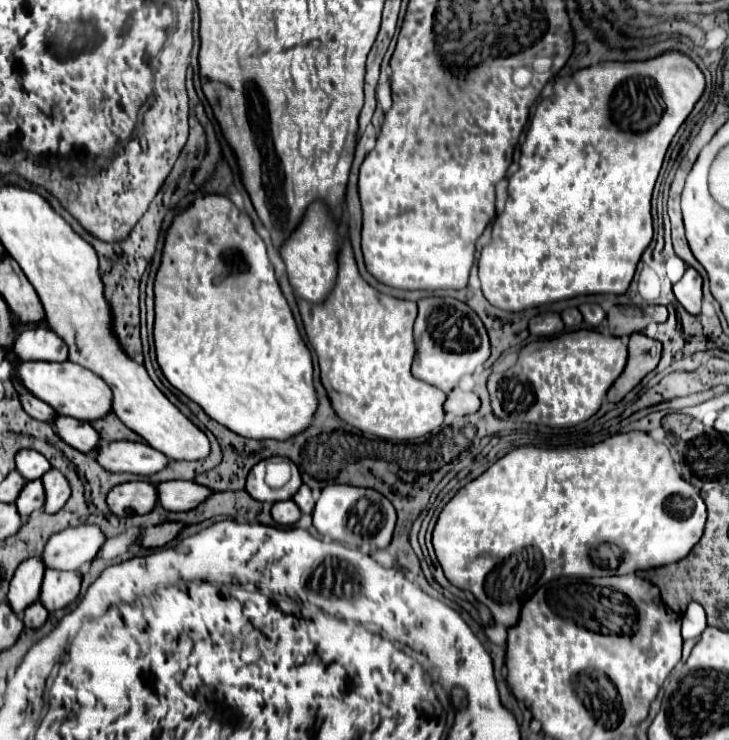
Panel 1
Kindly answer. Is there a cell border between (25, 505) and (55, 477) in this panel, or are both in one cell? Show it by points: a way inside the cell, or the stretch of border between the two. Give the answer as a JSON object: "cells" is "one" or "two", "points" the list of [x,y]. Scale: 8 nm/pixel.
{"cells":"two","points":[[41,480],[43,482],[45,492],[45,500],[42,510]]}

